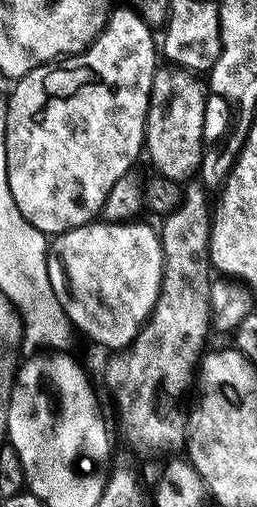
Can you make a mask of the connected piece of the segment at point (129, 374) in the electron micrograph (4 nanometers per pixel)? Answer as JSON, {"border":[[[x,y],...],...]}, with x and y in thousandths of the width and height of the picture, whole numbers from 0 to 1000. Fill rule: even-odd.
{"border":[[[755,353],[716,367],[720,391],[708,396],[708,404],[681,414],[677,420],[646,426],[619,444],[619,465],[626,471],[626,485],[634,487],[634,503],[642,505],[642,525],[634,527],[634,550],[626,552],[626,572],[619,574],[619,590],[603,598],[595,607],[595,619],[568,633],[564,641],[549,649],[541,661],[502,682],[494,692],[459,694],[424,712],[424,759],[440,765],[440,783],[455,789],[455,815],[471,821],[471,846],[486,852],[486,862],[537,886],[549,893],[689,893],[724,884],[728,878],[728,807],[704,797],[720,791],[720,781],[735,775],[735,765],[755,765],[759,746],[774,736],[774,722],[782,718],[782,706],[802,694],[805,682],[798,682],[798,671],[809,669],[813,657],[821,659],[821,627],[829,615],[821,613],[821,590],[813,588],[813,576],[829,564],[829,554],[813,538],[821,540],[821,517],[813,513],[813,473],[829,462],[829,438],[833,430],[821,426],[821,404],[813,412],[813,389],[798,383],[798,373],[778,365],[778,355]]]}

